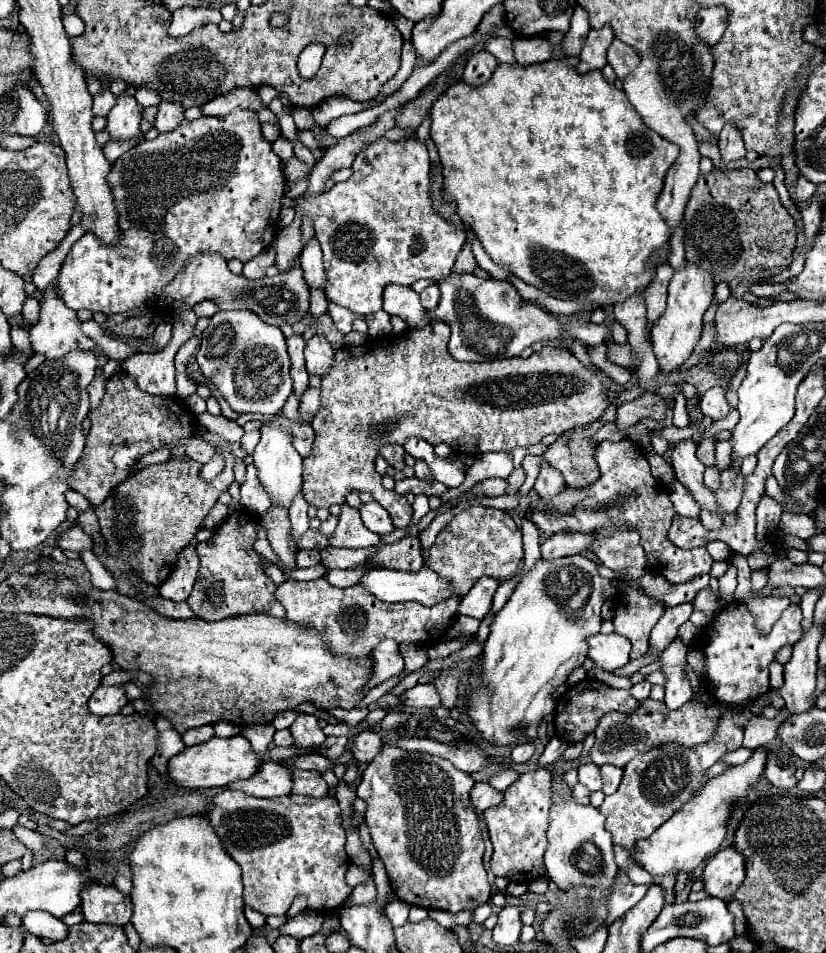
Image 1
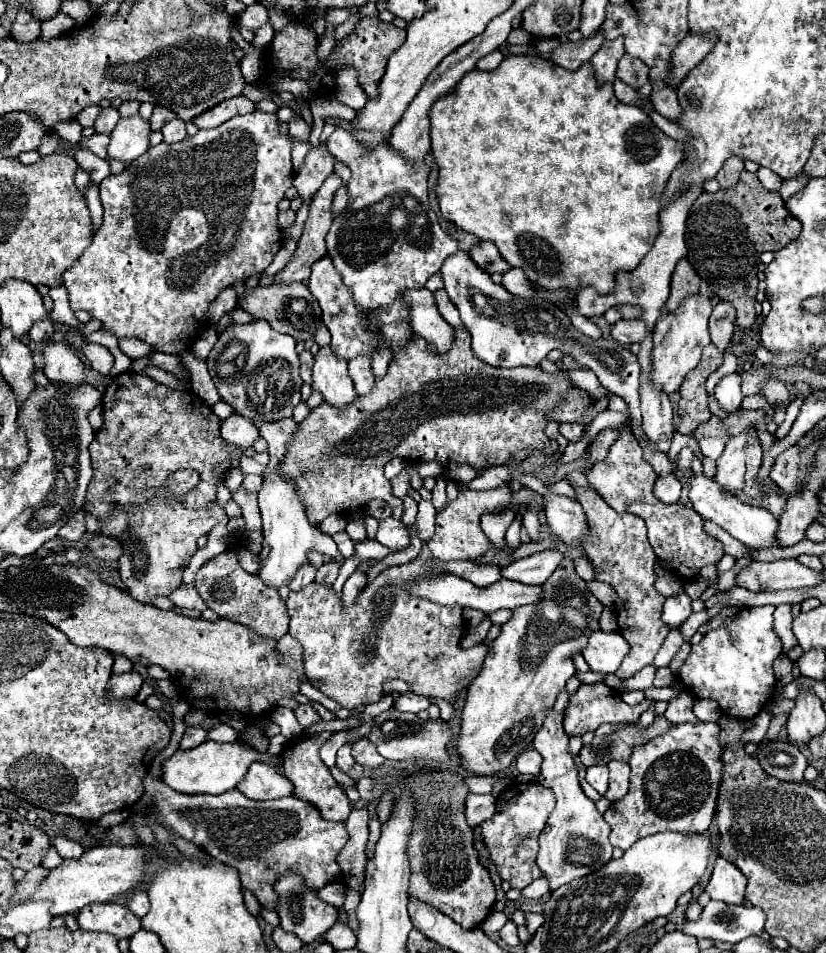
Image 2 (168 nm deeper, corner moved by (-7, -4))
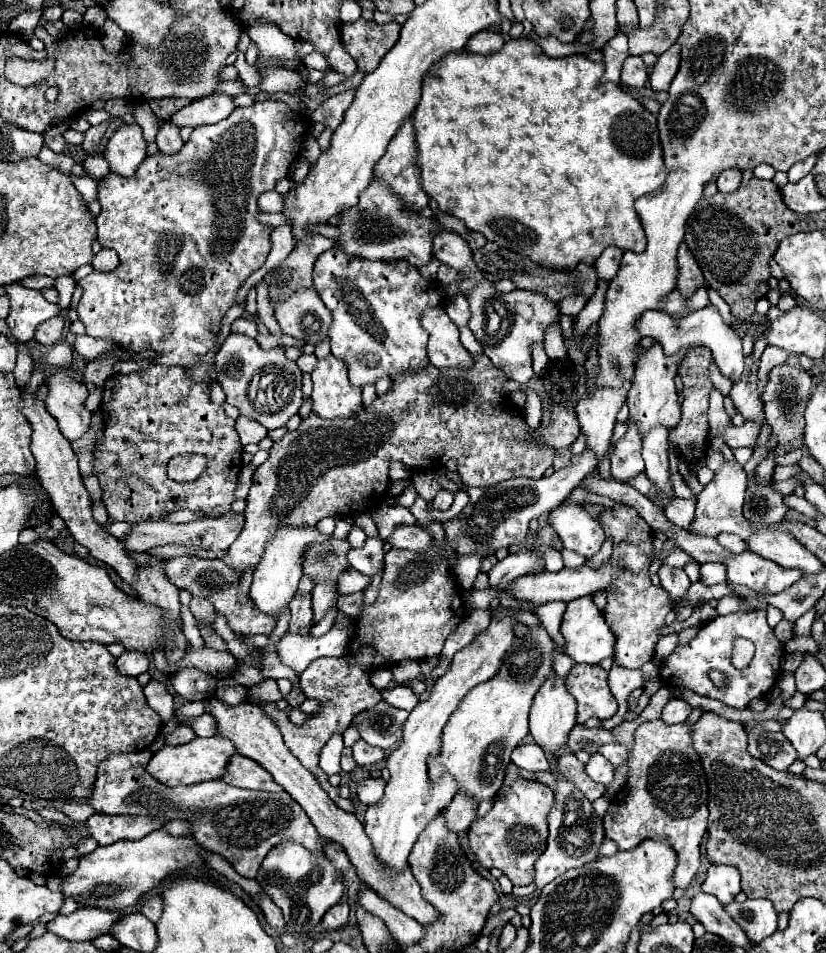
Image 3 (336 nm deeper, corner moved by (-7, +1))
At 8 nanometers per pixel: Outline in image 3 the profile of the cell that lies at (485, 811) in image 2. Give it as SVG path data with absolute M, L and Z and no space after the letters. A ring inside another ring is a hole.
M457 792L449 808L445 810L445 816L447 816L449 830L463 832L471 826L471 822L477 816L477 800L465 792Z

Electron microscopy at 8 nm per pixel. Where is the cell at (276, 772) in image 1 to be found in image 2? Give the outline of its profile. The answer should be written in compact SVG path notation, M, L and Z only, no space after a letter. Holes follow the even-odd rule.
M251 763L247 775L237 789L249 799L277 799L293 793L293 783L265 763Z

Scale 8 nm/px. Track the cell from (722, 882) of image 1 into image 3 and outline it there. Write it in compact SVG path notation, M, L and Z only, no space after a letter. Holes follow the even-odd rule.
M713 864L707 872L707 878L701 886L703 892L713 894L721 904L729 904L741 892L739 888L739 870L735 866Z

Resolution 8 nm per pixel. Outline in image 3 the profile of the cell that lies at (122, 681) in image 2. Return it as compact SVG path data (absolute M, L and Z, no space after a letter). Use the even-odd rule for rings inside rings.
M125 650L125 652L117 658L115 666L117 666L119 674L137 678L139 674L147 672L149 658L147 658L147 654L143 654L143 652L131 652L131 650Z

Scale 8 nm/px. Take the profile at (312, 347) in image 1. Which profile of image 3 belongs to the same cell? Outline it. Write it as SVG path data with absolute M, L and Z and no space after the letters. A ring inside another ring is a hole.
M333 354L319 358L311 380L313 412L321 418L349 418L361 408L361 390L351 386L345 362Z

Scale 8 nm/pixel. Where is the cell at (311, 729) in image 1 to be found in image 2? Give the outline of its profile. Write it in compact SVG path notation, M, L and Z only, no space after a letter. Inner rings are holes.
M305 703L305 705L297 705L297 707L293 709L293 713L295 713L297 721L301 723L301 727L309 727L309 725L321 721L321 717L317 715L317 711L315 711L309 703Z

